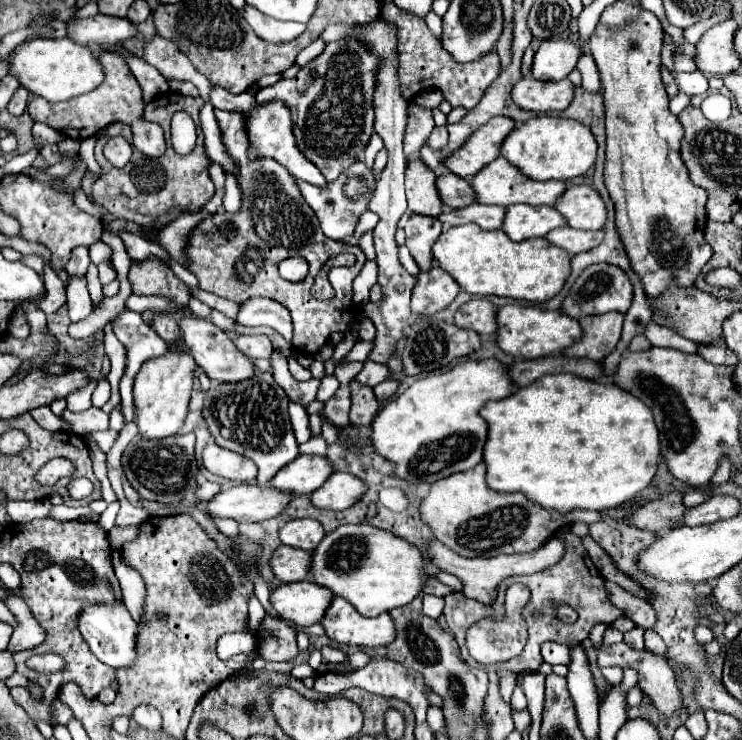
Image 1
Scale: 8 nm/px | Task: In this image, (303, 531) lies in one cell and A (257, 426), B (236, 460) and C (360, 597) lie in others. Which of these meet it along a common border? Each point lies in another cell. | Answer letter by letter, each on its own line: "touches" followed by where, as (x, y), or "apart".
A: apart
B: apart
C: touches (320, 542)

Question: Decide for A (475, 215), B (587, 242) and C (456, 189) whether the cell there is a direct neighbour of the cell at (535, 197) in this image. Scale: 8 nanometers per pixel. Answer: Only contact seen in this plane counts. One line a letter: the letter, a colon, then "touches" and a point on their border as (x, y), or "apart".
A: touches (491, 204)
B: apart
C: touches (473, 190)

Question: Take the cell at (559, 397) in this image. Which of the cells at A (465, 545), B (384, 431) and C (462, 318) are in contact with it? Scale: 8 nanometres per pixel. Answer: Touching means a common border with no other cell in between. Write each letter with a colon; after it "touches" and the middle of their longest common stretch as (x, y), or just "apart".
A: touches (531, 499)
B: touches (486, 419)
C: apart

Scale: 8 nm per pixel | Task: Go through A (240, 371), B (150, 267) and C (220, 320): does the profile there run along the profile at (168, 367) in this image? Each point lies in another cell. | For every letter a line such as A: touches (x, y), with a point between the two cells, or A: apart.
A: touches (189, 350)
B: apart
C: apart

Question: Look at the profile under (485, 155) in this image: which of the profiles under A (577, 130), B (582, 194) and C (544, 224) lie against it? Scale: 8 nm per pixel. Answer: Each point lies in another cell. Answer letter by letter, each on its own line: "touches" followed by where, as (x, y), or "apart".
A: touches (503, 141)
B: apart
C: apart

